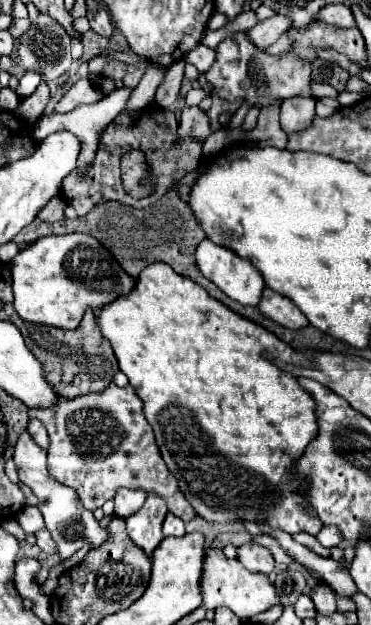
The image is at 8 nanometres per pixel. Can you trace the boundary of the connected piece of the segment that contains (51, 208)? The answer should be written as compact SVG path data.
M54 196L54 198L40 210L38 218L44 220L44 222L56 222L56 220L64 218L64 206L66 206L64 198L62 198L62 196Z

